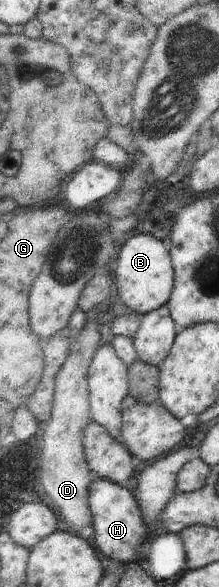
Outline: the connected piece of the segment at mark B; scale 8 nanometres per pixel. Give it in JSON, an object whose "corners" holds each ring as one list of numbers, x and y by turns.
{"corners":[[144,233,129,239,115,255,111,268,114,277,116,300,141,315,164,306,171,297,175,272,173,271,170,246,157,240,154,235]]}

